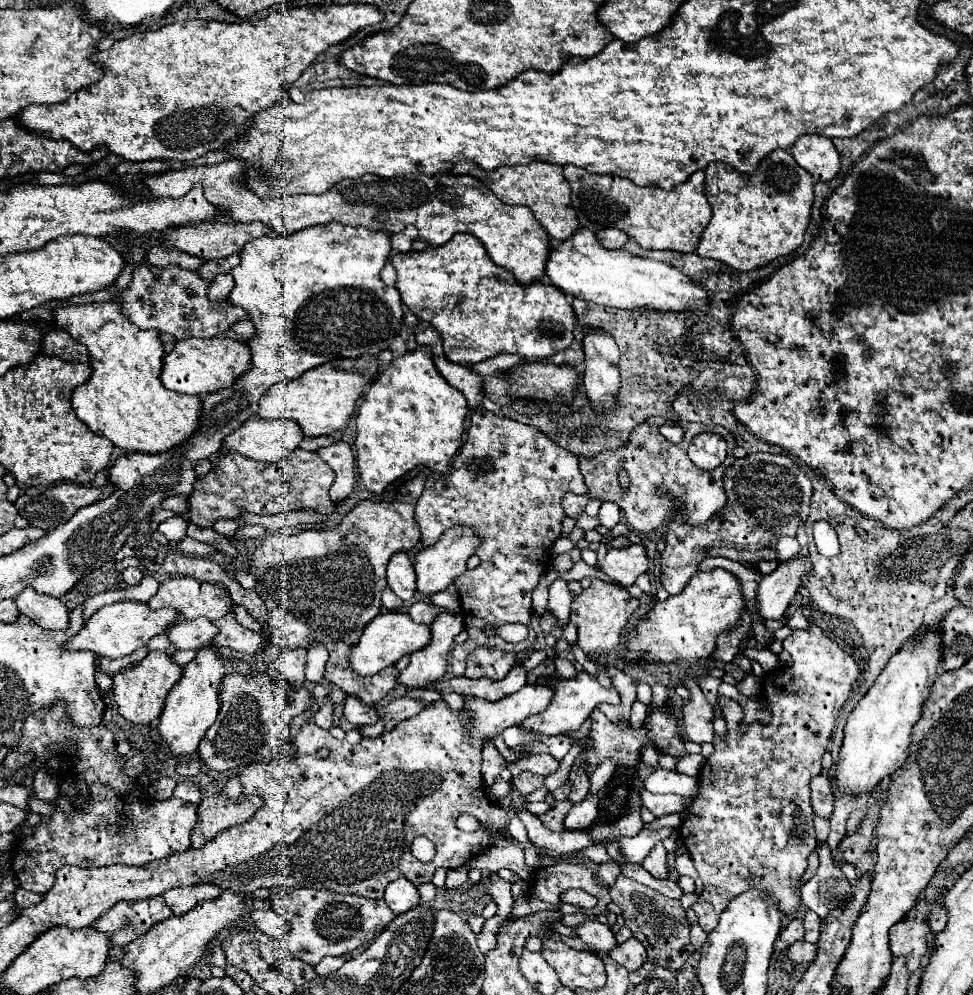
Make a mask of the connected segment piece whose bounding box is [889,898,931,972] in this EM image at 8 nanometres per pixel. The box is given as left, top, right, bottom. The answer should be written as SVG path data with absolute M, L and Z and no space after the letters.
M923 898L917 900L915 908L891 928L891 952L893 956L905 956L909 972L919 970L923 954L927 954L927 934L929 934L929 906Z

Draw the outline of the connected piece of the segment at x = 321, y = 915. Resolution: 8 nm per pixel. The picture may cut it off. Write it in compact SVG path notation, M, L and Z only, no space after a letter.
M271 888L271 910L281 914L287 924L287 948L309 964L317 964L323 956L353 954L357 948L367 946L381 934L381 930L395 918L385 900L369 900L357 894L335 894L311 888Z

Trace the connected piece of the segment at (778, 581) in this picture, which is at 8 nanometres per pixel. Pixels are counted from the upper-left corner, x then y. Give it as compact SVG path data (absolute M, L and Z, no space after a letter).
M793 558L785 564L779 564L779 568L767 576L763 576L759 588L757 588L757 614L763 620L779 620L783 618L789 600L795 598L801 578L805 576L809 568L809 560L805 558Z

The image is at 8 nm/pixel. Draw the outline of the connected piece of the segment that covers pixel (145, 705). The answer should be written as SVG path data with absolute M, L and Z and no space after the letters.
M151 650L147 658L113 676L113 696L119 714L135 724L153 724L163 710L169 690L181 680L181 674L181 666L177 666L163 650Z

